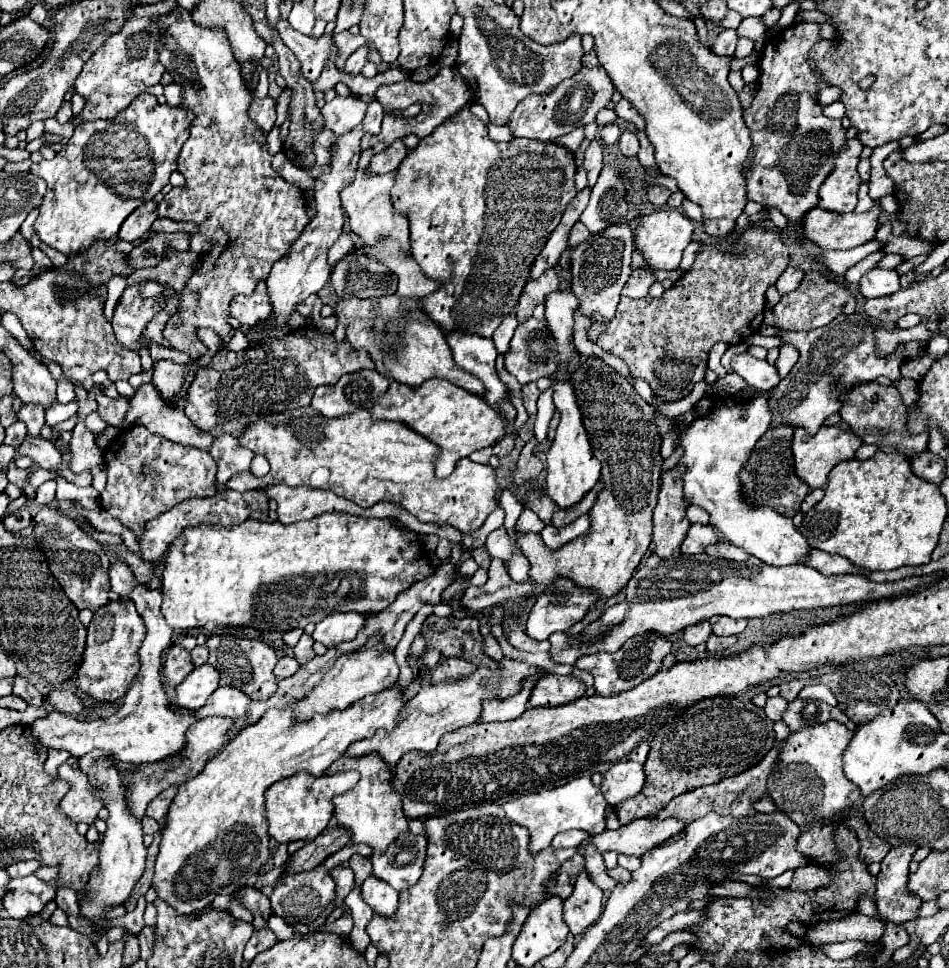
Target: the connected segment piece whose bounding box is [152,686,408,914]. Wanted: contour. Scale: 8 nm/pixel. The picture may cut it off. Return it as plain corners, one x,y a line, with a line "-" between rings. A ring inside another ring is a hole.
392,686
384,692
356,700
356,704
350,704
346,710
336,708
328,714
316,714
312,716
312,720
306,722
296,720
296,702
290,702
284,708
266,710
266,714
256,724
244,728
244,732
240,732
230,744
226,744
224,750
216,754
198,776
180,784
180,790
172,800
164,822
160,854
154,866
152,884
158,890
158,898
166,900
180,914
190,914
208,906
220,894
234,894
242,886
252,884
252,878
260,874
260,870
270,858
270,836
266,828
268,822
264,806
264,792
268,790
268,786
282,778
294,776
300,770
312,776
322,776
330,768
330,764
346,752
352,742
370,738
380,728
386,732
396,728
402,722
402,708
406,702
408,698
404,690

